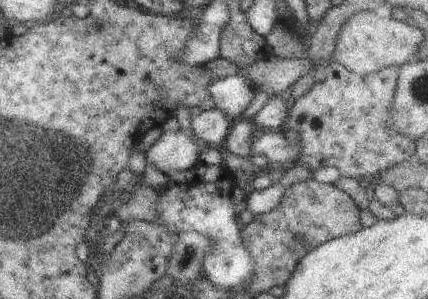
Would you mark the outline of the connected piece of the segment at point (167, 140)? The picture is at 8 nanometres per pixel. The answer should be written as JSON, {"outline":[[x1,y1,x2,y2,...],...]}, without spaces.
{"outline":[[180,127,177,132,164,132,158,140,145,151,146,164,152,165,162,174,170,169,190,169,197,165,204,145,189,132]]}

